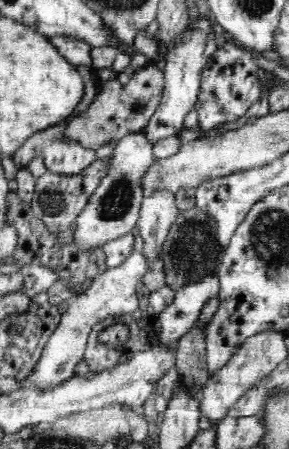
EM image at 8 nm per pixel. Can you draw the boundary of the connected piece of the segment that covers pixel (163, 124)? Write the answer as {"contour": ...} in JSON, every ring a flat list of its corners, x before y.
{"contour":[[198,16,198,22,192,25,192,28,187,28,185,36,179,41,176,49,166,56,166,64,163,65,165,68,165,84,161,104,142,132,148,144,154,146,163,139,178,135,178,132,182,130,184,127,182,122,184,122,186,114,198,102,204,68,217,49,216,36,210,20,204,16]]}

